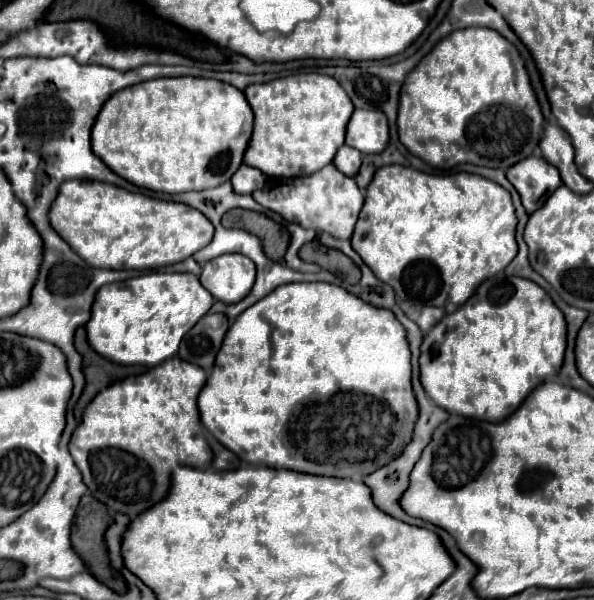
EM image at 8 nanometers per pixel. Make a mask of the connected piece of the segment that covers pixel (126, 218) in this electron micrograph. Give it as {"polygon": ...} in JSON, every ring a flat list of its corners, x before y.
{"polygon":[[72,179,62,183,48,217,76,255,100,269,156,269,178,263,206,247,214,237,214,225,194,207,130,193,100,181]]}

